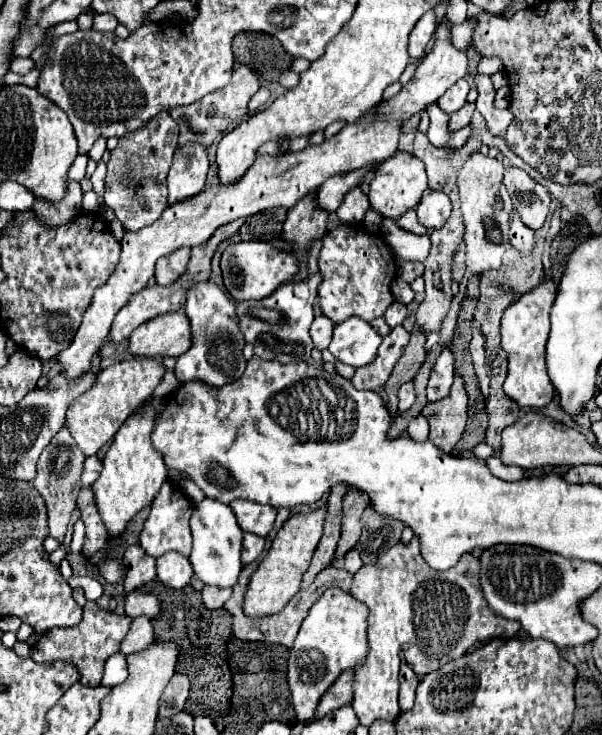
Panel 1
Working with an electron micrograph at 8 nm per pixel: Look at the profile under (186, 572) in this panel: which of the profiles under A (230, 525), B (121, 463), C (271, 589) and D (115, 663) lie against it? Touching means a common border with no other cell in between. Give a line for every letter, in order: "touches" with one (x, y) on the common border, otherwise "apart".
A: touches (191, 565)
B: apart
C: apart
D: apart

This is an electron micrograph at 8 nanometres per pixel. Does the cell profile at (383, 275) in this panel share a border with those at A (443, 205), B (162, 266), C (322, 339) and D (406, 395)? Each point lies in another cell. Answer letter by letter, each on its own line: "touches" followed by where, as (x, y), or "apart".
A: apart
B: apart
C: touches (329, 318)
D: apart

